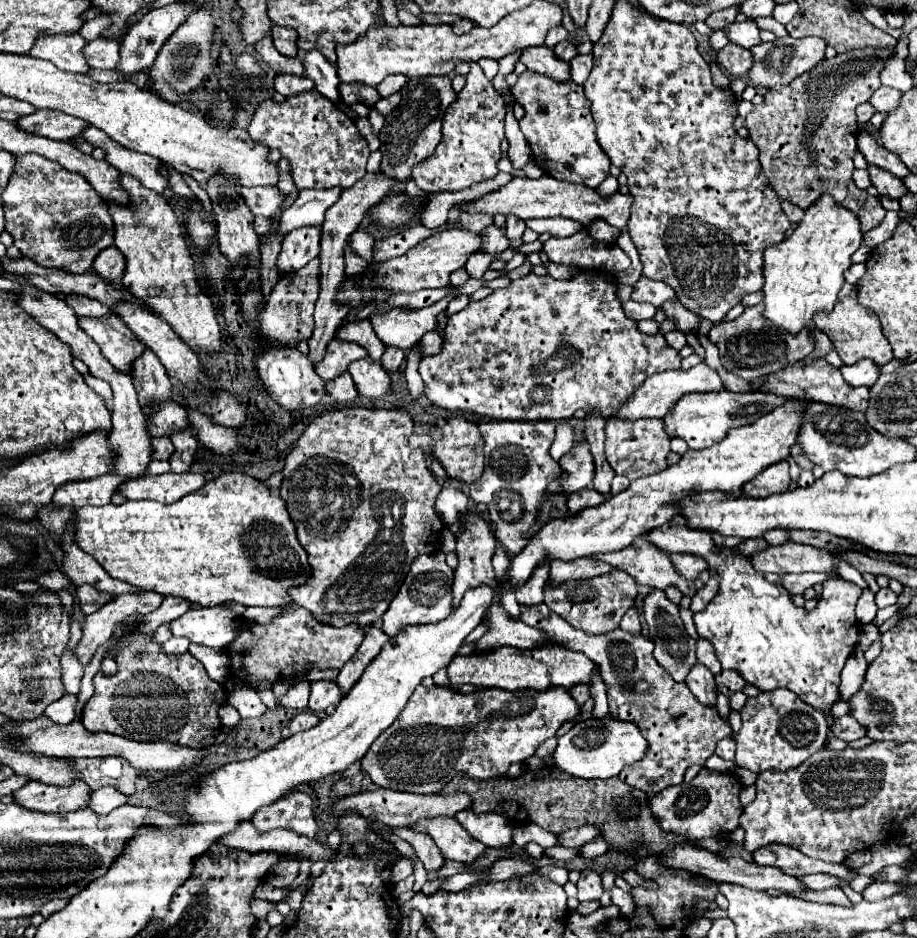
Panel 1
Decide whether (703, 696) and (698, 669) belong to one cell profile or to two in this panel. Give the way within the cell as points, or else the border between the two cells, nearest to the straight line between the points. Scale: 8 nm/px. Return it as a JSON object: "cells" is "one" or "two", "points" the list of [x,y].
{"cells":"one","points":[[702,695],[702,686]]}

